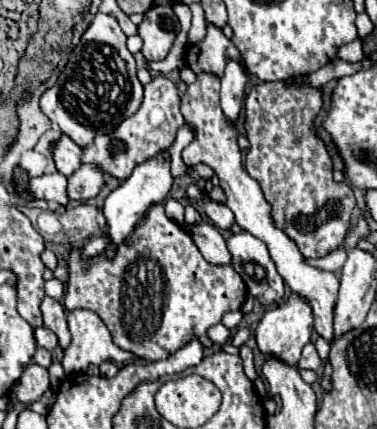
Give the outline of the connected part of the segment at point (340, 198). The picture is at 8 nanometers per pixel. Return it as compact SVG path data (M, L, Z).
M306 77L258 83L246 97L244 127L250 141L246 171L260 183L272 207L274 225L300 247L304 257L324 257L336 249L350 227L356 207L350 185L332 179L332 155L312 131L320 109L322 91L312 87Z

